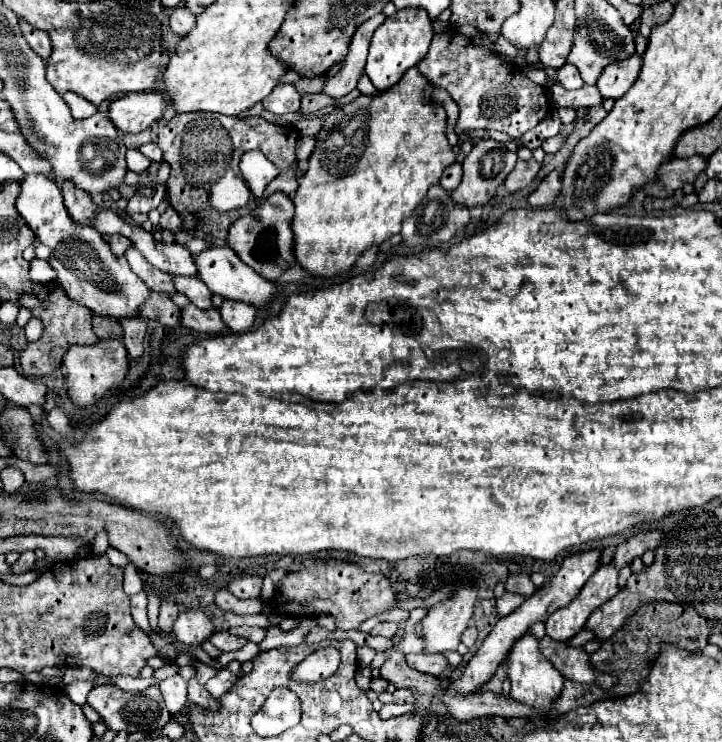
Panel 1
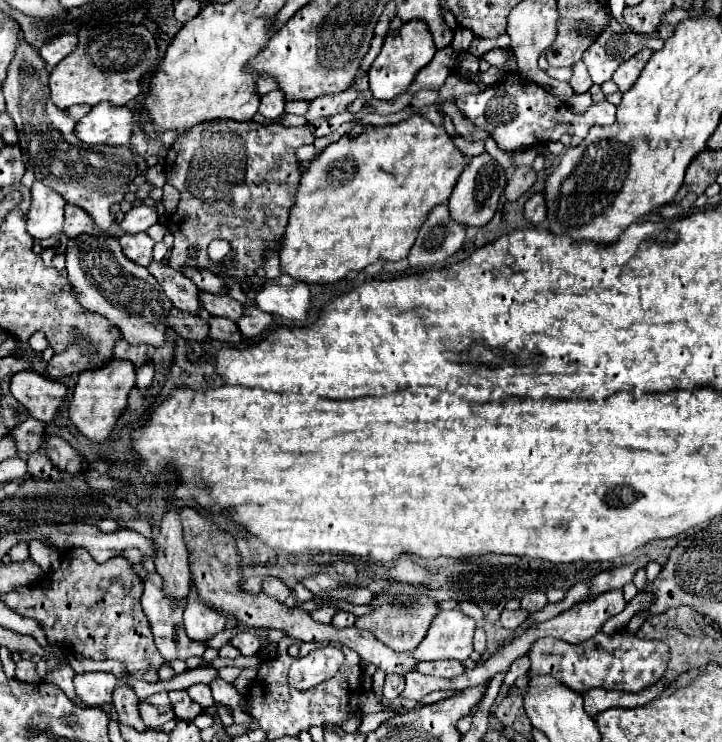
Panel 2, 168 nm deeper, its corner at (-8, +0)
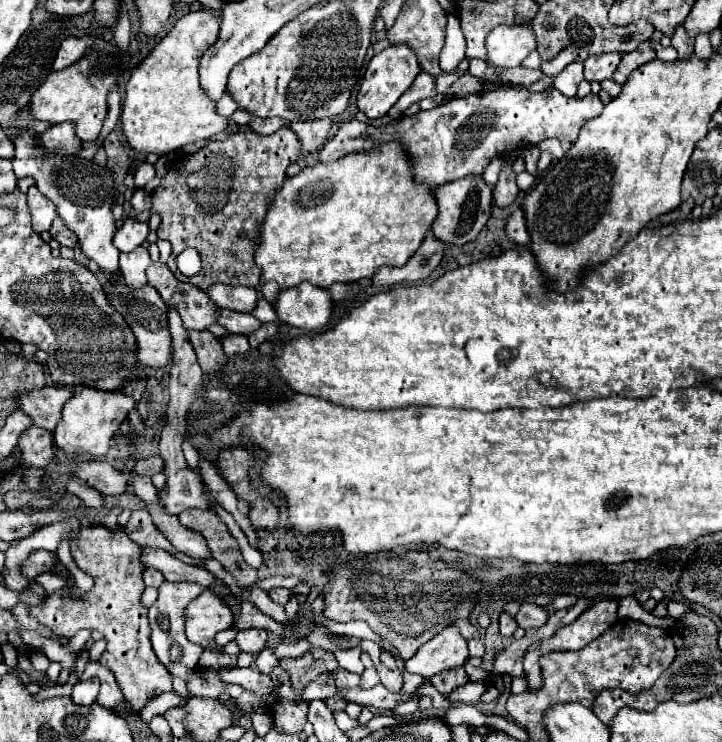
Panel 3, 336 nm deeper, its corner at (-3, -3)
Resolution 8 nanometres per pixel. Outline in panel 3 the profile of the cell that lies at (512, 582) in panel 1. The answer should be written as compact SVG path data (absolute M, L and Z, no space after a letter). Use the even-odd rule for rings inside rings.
M522 603L516 613L516 621L524 629L540 627L546 623L546 619L548 619L548 611L536 603Z

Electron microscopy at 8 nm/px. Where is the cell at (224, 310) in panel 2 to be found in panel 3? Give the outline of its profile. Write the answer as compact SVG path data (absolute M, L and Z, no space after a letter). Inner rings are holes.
M218 309L218 323L226 327L230 333L252 333L254 329L260 327L260 321L252 317L250 313L234 313L230 309Z

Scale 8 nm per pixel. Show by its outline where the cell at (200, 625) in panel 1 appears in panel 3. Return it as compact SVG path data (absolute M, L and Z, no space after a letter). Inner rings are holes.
M204 591L186 607L184 625L188 641L208 649L218 631L232 627L232 611L212 591Z

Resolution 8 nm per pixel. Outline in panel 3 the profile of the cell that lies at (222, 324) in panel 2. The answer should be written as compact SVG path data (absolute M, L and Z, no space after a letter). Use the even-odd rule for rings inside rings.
M226 333L224 337L220 337L222 347L228 355L236 355L236 353L246 353L250 349L246 335L236 335L236 333Z

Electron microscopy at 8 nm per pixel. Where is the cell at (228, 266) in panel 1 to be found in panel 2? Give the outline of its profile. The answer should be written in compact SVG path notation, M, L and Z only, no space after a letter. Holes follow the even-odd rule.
M281 274L281 278L265 280L255 300L263 312L305 322L311 306L311 288L305 282Z

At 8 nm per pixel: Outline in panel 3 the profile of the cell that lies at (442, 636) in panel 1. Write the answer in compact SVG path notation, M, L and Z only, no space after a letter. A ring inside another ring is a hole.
M448 625L446 629L442 629L442 633L426 641L426 645L422 645L422 649L418 649L414 657L406 661L406 669L422 677L430 677L444 669L462 667L466 661L466 639L460 635L460 629L456 625Z

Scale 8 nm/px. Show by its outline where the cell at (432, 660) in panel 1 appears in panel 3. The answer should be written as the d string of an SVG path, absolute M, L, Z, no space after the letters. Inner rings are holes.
M458 667L458 669L448 669L442 673L436 673L434 677L426 677L426 681L430 685L434 685L442 695L448 695L454 687L464 685L468 681L468 675L466 675L464 667Z

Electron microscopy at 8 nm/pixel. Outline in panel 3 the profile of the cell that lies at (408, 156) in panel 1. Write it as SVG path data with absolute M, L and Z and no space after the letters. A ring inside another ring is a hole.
M400 141L378 145L370 153L348 153L338 161L318 161L314 167L304 167L298 175L286 179L264 219L256 253L256 263L262 267L262 283L278 281L284 289L308 281L326 289L334 281L350 283L372 277L372 273L386 265L400 267L414 255L434 223L438 213L436 205L434 189L414 181L410 155Z

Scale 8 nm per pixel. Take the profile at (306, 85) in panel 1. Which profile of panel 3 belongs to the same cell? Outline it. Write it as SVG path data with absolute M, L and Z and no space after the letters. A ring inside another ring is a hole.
M256 117L256 121L250 123L250 127L252 127L256 133L260 133L260 135L270 135L270 133L278 131L278 129L284 127L284 125L286 125L286 121L280 119L280 117L266 117L266 119Z

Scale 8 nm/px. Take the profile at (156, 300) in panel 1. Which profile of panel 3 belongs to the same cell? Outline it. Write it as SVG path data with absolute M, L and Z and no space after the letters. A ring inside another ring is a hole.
M188 329L188 339L196 351L198 363L206 375L214 375L224 363L226 363L226 353L222 351L220 339L214 337L208 329L204 331L190 331Z

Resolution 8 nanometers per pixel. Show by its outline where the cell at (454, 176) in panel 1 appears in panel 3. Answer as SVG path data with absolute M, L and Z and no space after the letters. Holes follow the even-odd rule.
M500 87L496 91L482 91L464 99L450 99L442 107L432 111L418 111L414 117L402 117L382 127L362 121L346 121L340 125L334 137L320 151L320 161L334 161L350 151L366 151L378 143L394 141L396 137L406 145L414 161L416 181L426 181L430 187L438 187L448 181L456 181L470 173L480 175L490 159L504 153L538 145L548 137L556 137L562 143L574 143L580 127L598 117L604 105L598 95L590 93L586 99L570 99L558 89L546 89L542 93L528 93L520 87Z

